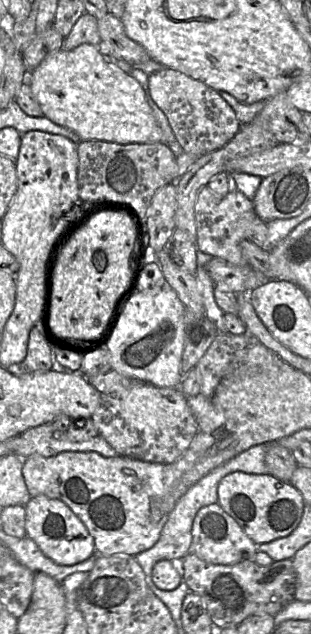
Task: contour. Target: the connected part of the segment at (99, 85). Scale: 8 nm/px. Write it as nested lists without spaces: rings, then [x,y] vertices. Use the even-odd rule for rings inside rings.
[[[81,44],[72,50],[60,49],[47,55],[27,74],[27,82],[43,115],[77,133],[81,141],[103,140],[119,144],[162,142],[162,131],[141,84],[130,74],[108,63],[95,45]]]

